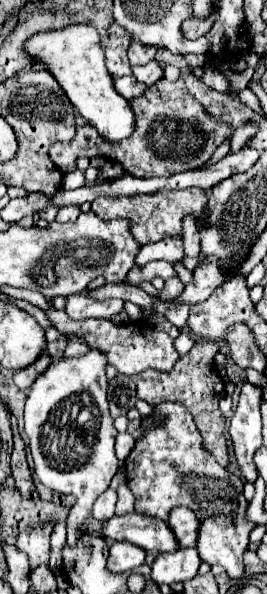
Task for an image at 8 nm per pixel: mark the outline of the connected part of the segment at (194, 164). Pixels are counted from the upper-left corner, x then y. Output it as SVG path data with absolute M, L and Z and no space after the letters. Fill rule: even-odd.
M166 78L158 80L154 86L148 86L146 92L132 100L132 108L136 112L136 132L122 142L100 140L98 132L86 124L78 126L76 136L68 142L58 142L50 148L50 158L56 162L56 168L74 172L76 160L82 156L100 156L112 162L124 164L126 172L138 178L168 178L176 172L196 170L200 168L214 150L232 134L232 130L224 124L216 124L196 100L188 94L184 80L168 82Z

